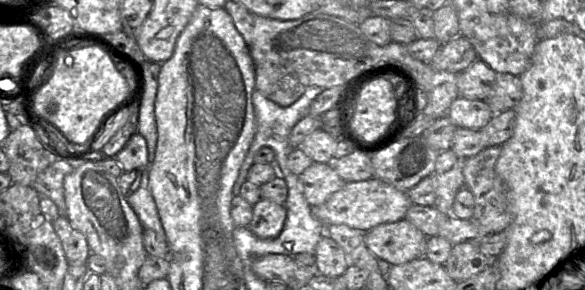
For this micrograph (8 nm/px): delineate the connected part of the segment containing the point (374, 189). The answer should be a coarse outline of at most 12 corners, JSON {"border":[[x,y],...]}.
{"border":[[376,177],[345,183],[313,214],[367,232],[411,204]]}

